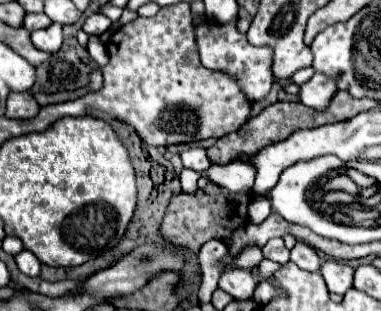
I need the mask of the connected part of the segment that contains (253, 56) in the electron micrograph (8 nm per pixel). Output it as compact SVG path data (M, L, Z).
M202 22L196 28L196 42L200 50L200 60L206 68L226 72L236 80L240 90L244 90L244 96L254 104L262 102L274 82L270 64L272 64L272 52L268 48L254 48L248 44L246 36L236 30L236 22L230 24L214 24L214 22Z

